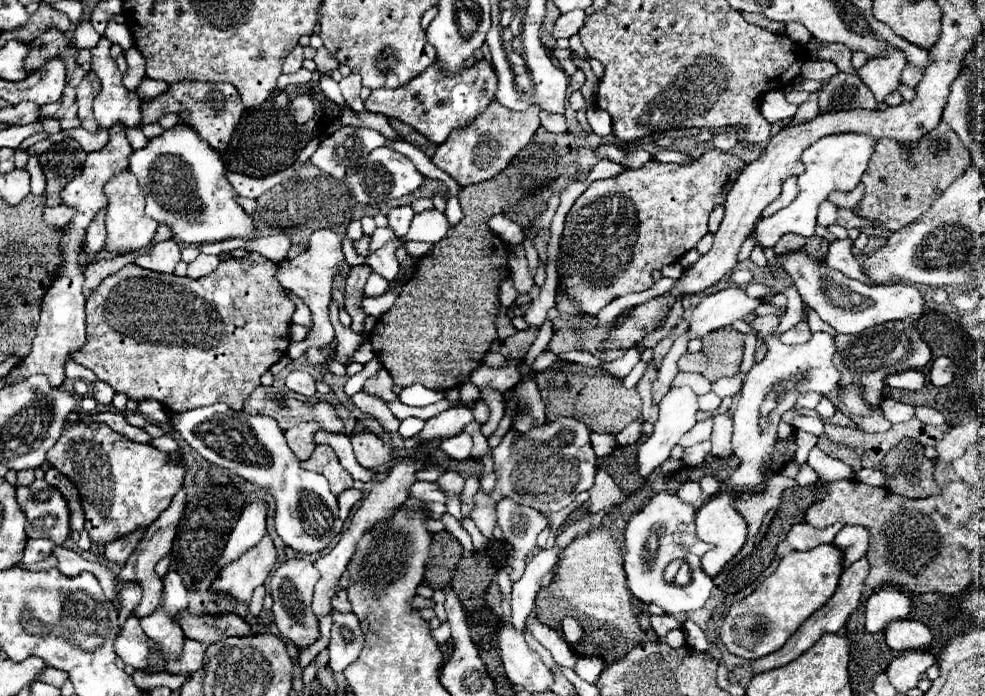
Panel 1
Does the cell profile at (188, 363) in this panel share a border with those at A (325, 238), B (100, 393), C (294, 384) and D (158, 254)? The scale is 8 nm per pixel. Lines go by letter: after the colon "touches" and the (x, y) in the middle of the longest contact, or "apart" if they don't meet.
A: touches (276, 278)
B: touches (108, 384)
C: apart
D: touches (151, 270)

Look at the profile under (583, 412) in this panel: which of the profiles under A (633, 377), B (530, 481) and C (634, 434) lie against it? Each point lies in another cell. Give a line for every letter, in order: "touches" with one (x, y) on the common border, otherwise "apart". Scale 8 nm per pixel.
A: touches (626, 386)
B: touches (575, 418)
C: touches (628, 425)

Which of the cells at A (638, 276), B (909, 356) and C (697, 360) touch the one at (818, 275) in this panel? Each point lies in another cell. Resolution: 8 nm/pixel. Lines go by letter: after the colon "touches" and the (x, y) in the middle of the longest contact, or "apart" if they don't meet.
A: apart
B: touches (870, 327)
C: apart

